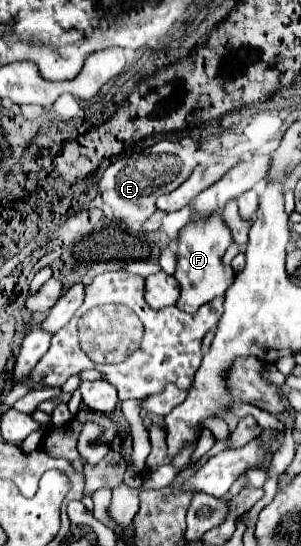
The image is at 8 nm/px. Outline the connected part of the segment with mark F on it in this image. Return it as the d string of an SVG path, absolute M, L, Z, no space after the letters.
M219 215L209 217L207 221L189 221L179 231L179 249L177 249L177 271L175 279L181 283L181 297L175 303L185 313L197 313L197 309L209 303L215 297L223 297L231 287L235 273L231 267L221 263L227 247L231 245L231 231L225 223L221 223Z

